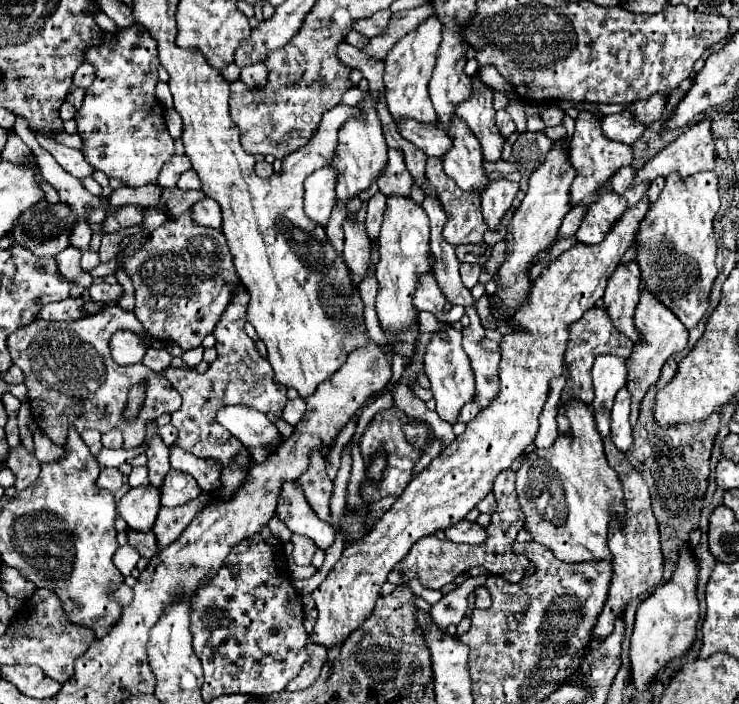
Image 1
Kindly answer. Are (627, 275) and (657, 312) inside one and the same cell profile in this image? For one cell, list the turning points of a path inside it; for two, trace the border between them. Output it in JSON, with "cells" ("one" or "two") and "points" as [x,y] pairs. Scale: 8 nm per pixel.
{"cells":"two","points":[[634,344],[642,342],[641,334],[639,333],[639,330],[636,328],[634,322],[634,314],[637,305],[640,301],[640,284],[642,282]]}

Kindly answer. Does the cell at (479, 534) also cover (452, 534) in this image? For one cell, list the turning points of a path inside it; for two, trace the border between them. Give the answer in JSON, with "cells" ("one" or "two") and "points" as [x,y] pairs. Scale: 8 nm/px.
{"cells":"one","points":[[469,536]]}

